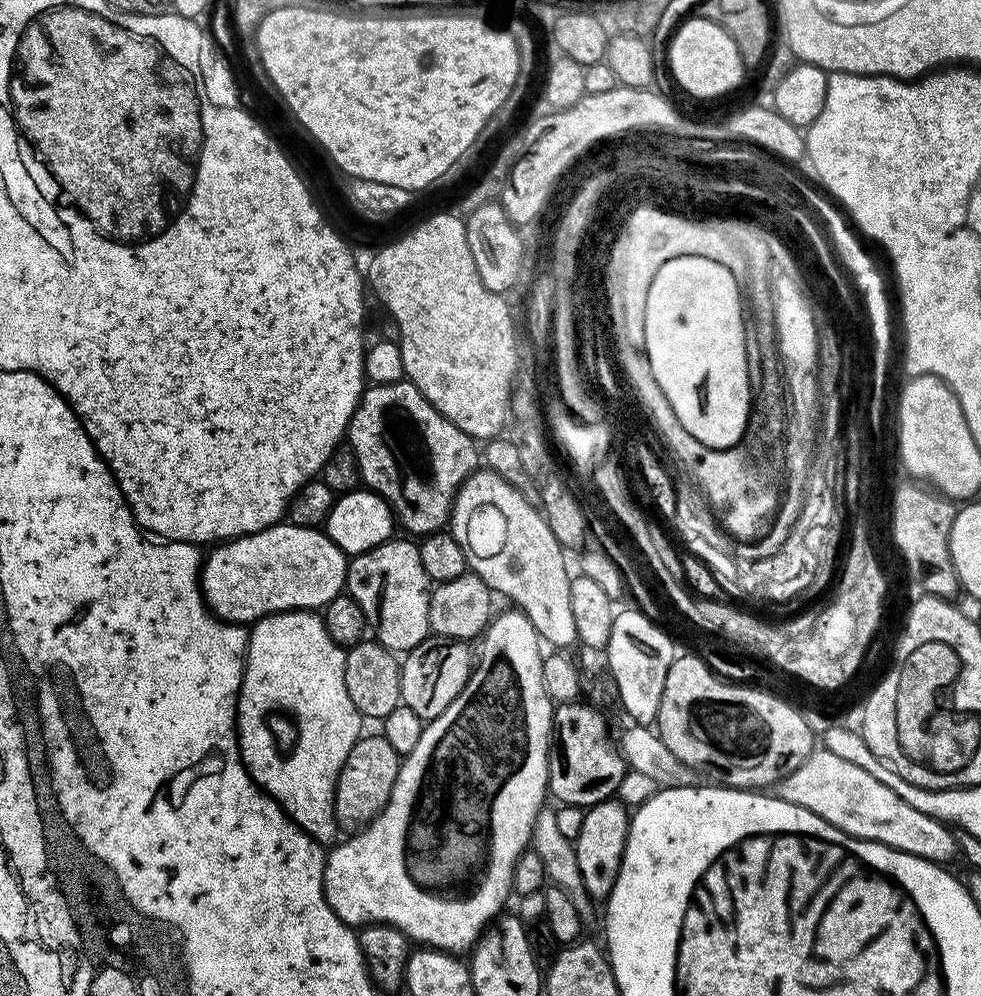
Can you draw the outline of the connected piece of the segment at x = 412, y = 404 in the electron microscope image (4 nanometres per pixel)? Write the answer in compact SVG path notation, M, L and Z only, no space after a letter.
M407 379L396 384L372 384L365 387L364 395L360 397L348 423L346 444L358 462L363 487L385 500L392 509L395 523L413 532L408 534L416 538L441 531L449 523L452 503L456 500L461 484L478 468L477 441L451 424L444 417L443 411L434 407Z

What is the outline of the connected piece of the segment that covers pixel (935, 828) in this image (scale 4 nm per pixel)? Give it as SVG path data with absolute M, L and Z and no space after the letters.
M811 752L802 766L798 766L798 770L780 781L778 795L794 806L802 806L818 814L818 818L848 836L873 840L941 866L947 865L947 860L957 859L956 832L945 821L930 814L922 814L922 810L914 810L914 806L898 798L890 786L882 786L882 782L866 774L862 766L854 766L854 762L846 762L846 758L838 758L838 754L833 752Z

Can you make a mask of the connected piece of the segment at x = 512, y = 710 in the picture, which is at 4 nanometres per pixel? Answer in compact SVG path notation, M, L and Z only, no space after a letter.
M511 611L505 616L493 615L488 627L484 629L482 633L484 645L481 646L480 652L478 648L478 659L475 661L466 686L460 691L458 698L454 698L454 702L446 706L441 716L425 723L422 738L418 738L418 746L414 746L414 750L410 750L410 754L403 757L398 782L394 782L392 797L389 798L387 806L380 811L379 816L371 824L349 835L352 836L349 840L341 839L332 849L337 848L327 853L326 864L329 869L344 868L344 880L348 883L349 913L347 912L347 915L356 916L357 925L391 924L392 927L399 928L409 941L417 945L439 948L441 952L464 954L480 939L485 927L501 915L503 908L500 907L507 902L508 895L513 895L512 879L516 863L519 862L523 852L529 851L534 822L545 807L544 796L546 800L549 795L548 753L552 747L554 735L552 727L554 702L546 694L546 686L542 682L544 656L542 651L540 652L541 638L523 612Z

